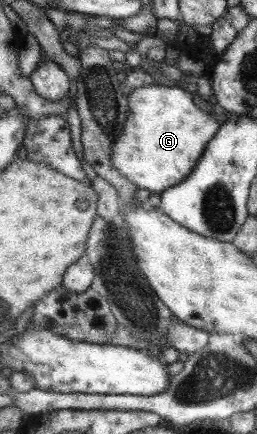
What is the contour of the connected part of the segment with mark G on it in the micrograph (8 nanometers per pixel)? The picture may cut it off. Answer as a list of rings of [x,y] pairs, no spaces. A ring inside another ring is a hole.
[[[142,86],[128,95],[127,101],[124,127],[110,147],[111,167],[137,189],[145,189],[149,194],[180,184],[196,167],[207,141],[221,124],[212,112],[178,86]]]

